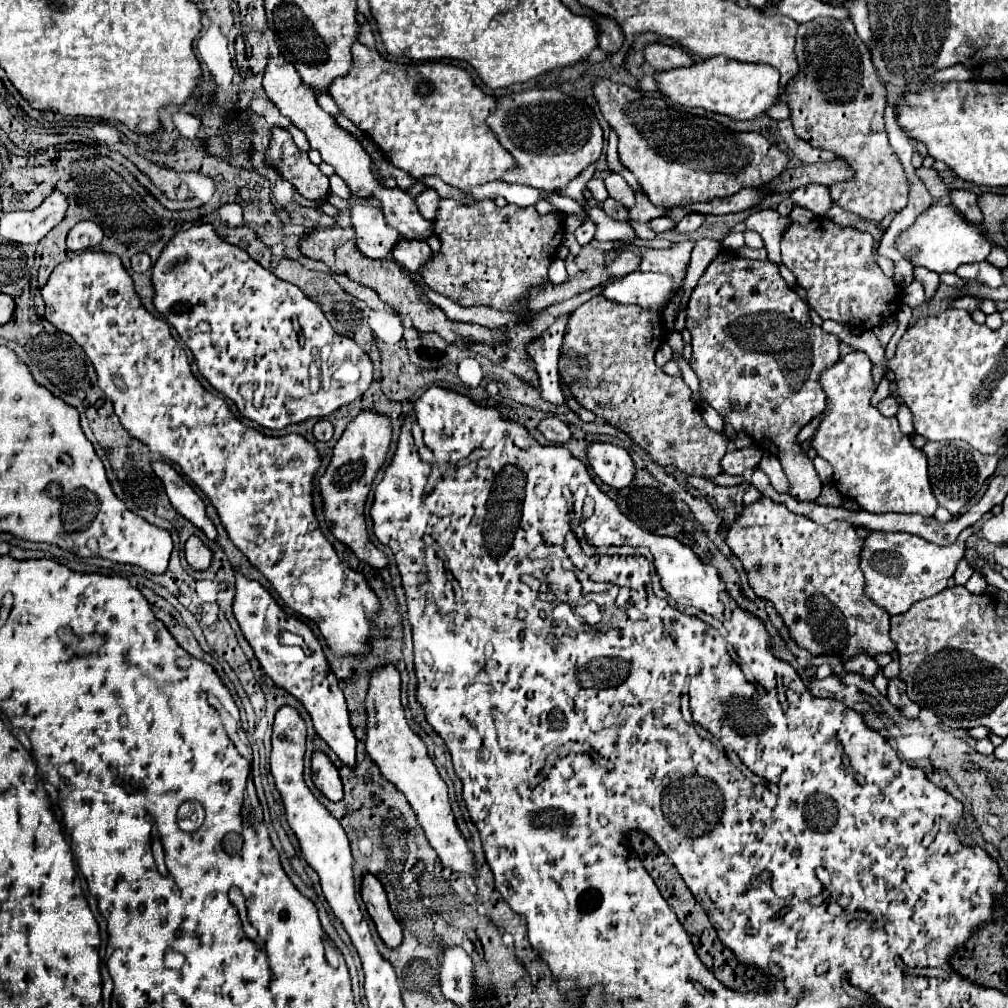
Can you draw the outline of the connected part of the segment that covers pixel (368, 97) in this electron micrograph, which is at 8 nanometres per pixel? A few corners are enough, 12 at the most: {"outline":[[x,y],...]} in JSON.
{"outline":[[354,45],[330,95],[414,179],[516,167],[466,69]]}

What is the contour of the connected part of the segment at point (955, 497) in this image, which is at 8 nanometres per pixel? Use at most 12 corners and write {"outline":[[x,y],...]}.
{"outline":[[930,441],[938,505],[958,515],[994,473],[996,455],[964,441]]}

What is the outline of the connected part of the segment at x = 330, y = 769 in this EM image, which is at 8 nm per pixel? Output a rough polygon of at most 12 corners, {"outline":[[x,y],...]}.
{"outline":[[320,751],[312,757],[312,779],[330,801],[342,799],[338,769]]}

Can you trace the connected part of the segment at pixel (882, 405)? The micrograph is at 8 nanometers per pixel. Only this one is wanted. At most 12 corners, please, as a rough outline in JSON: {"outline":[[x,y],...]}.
{"outline":[[886,397],[878,409],[888,417],[894,417],[900,409],[898,397]]}

